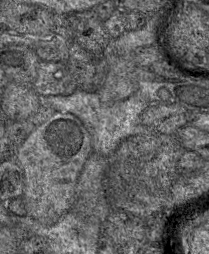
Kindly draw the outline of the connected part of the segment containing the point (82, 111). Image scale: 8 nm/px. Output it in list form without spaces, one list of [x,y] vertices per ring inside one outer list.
[[[76,89],[72,94],[67,96],[40,97],[40,106],[49,106],[56,112],[70,113],[77,117],[91,137],[92,151],[105,157],[109,157],[117,149],[119,144],[130,136],[144,133],[156,133],[148,132],[141,125],[141,114],[146,110],[149,104],[136,93],[122,101],[115,103],[102,103],[97,93],[90,93]]]

